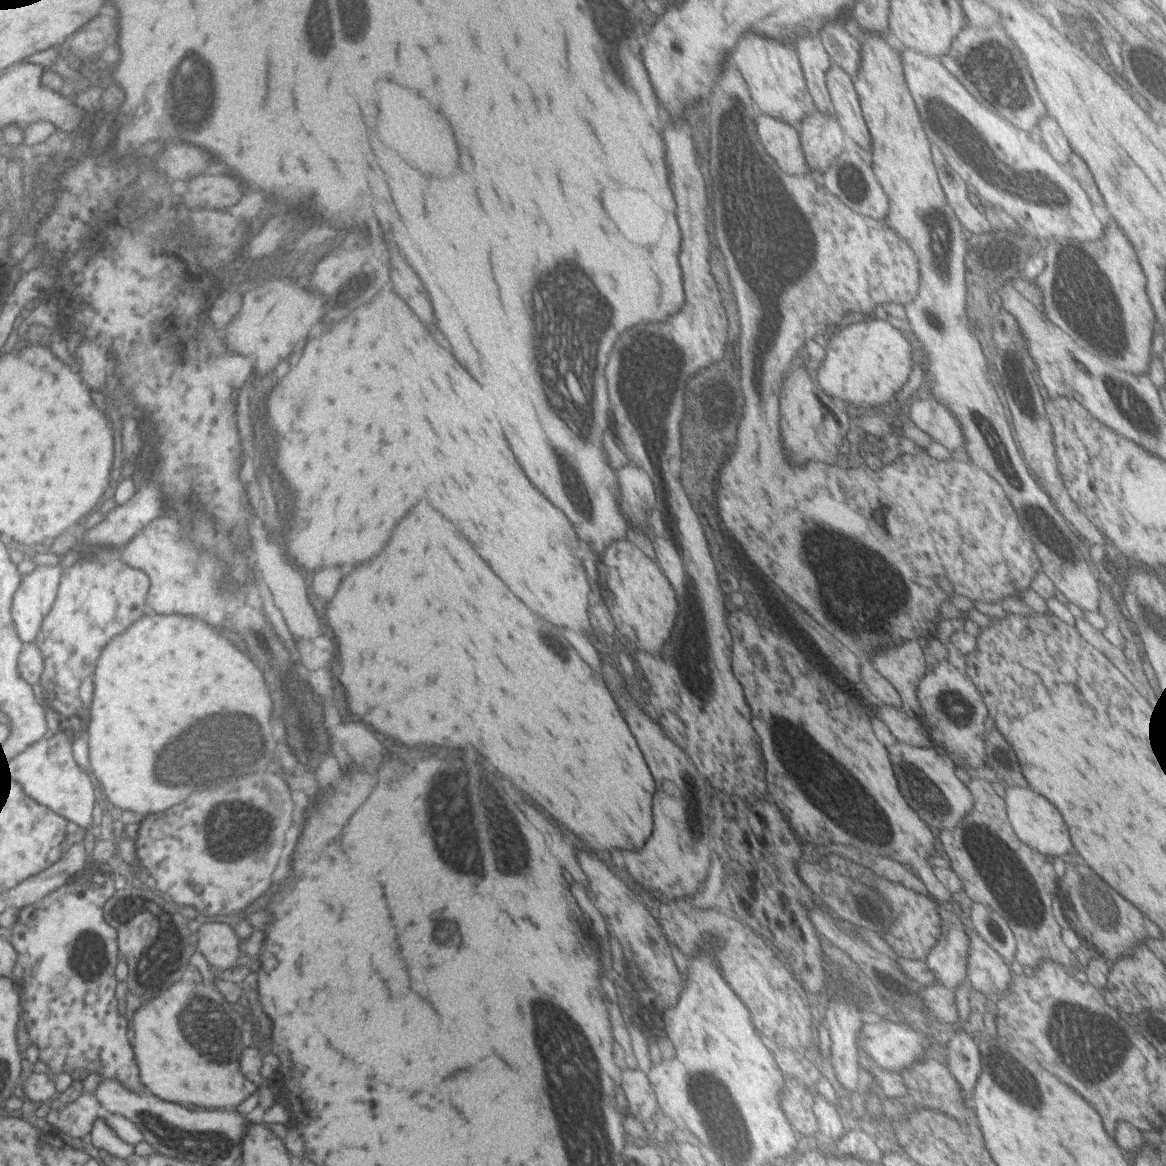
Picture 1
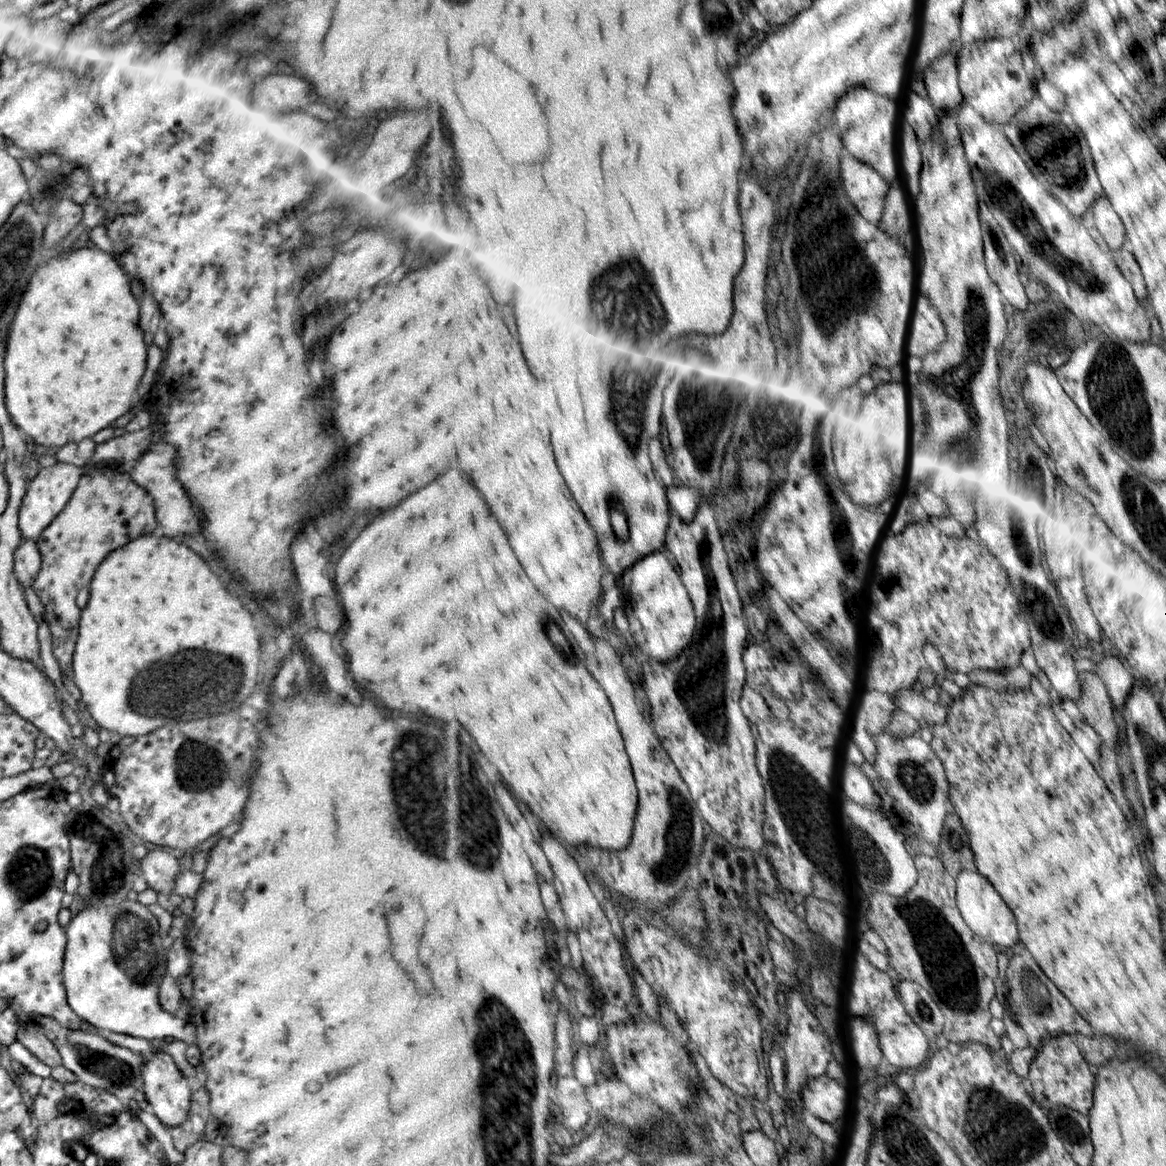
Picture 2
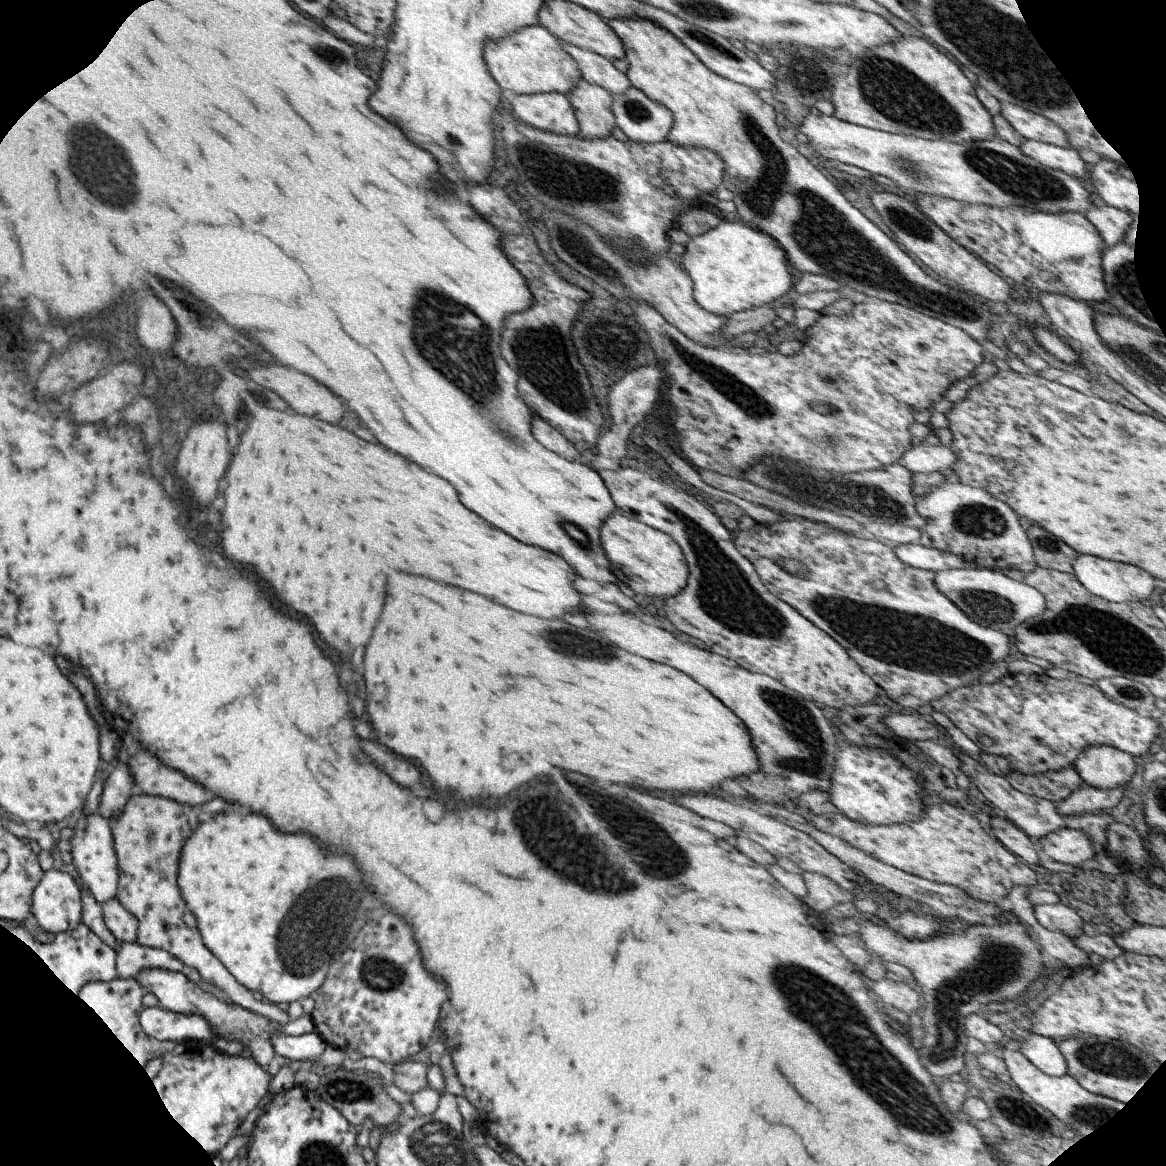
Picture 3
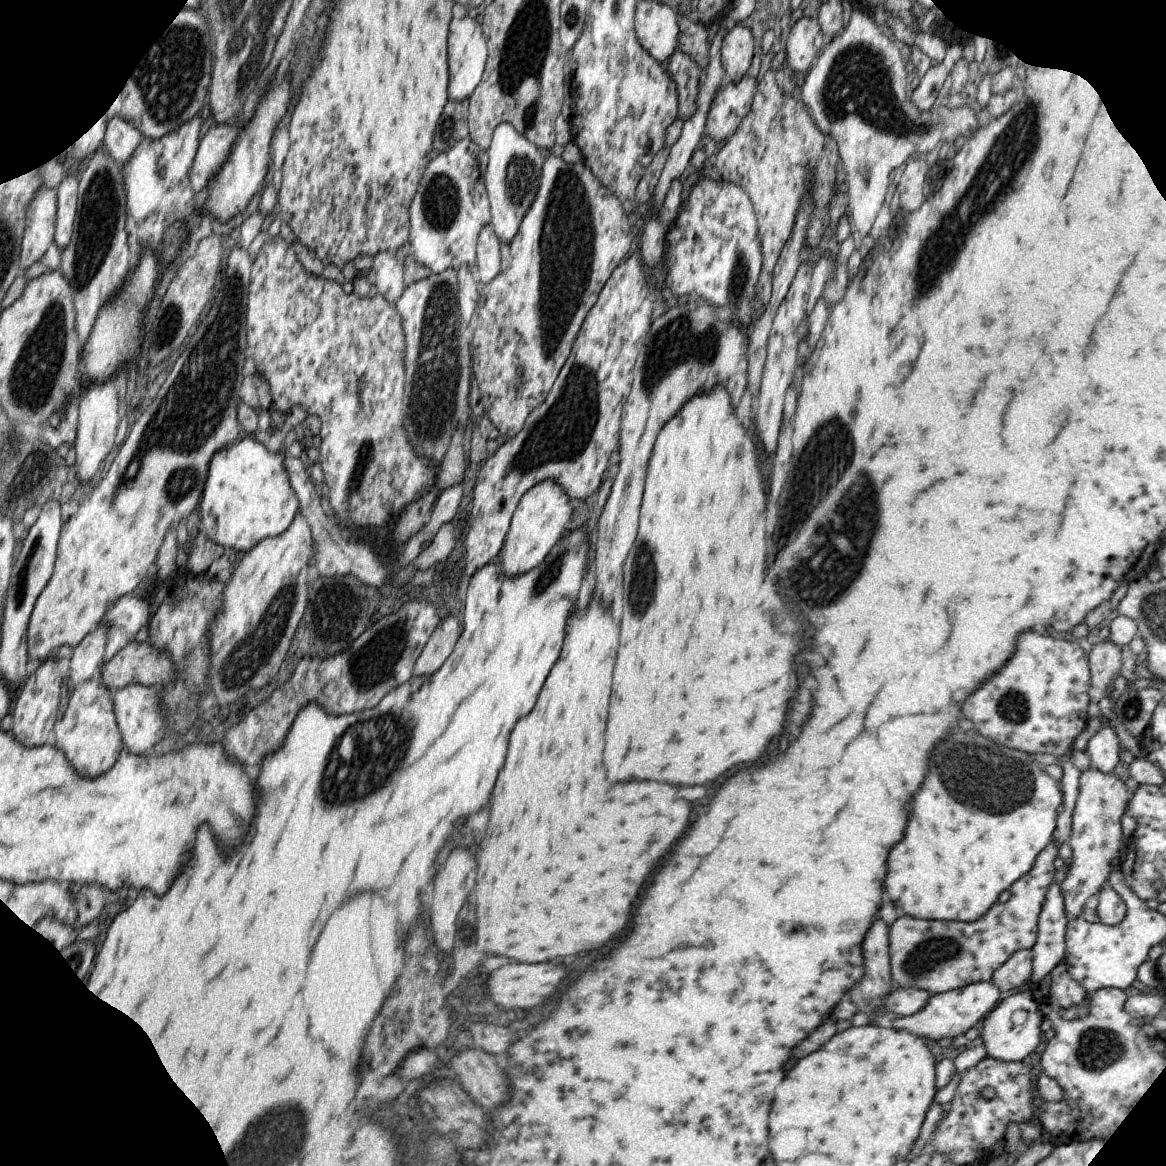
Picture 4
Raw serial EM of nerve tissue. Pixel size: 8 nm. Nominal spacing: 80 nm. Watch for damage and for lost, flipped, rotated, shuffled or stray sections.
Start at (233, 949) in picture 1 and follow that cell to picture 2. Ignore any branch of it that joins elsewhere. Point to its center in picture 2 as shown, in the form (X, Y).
(158, 867)

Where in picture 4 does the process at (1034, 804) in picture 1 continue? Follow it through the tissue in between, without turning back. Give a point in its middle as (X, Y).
(466, 47)

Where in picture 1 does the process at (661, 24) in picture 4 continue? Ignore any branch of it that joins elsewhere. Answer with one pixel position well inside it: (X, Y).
(948, 961)

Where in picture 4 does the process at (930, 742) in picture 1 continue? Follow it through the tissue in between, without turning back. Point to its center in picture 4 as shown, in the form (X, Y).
(487, 260)

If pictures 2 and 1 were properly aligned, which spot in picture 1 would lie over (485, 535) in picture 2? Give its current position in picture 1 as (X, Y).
(463, 551)

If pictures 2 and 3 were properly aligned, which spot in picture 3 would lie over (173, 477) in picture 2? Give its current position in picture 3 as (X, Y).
(188, 764)

